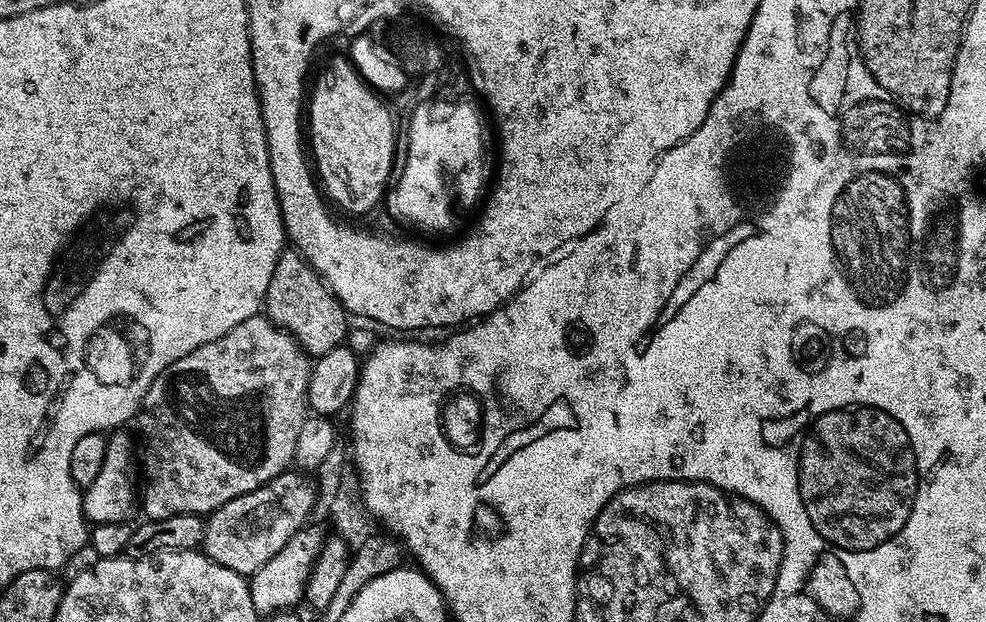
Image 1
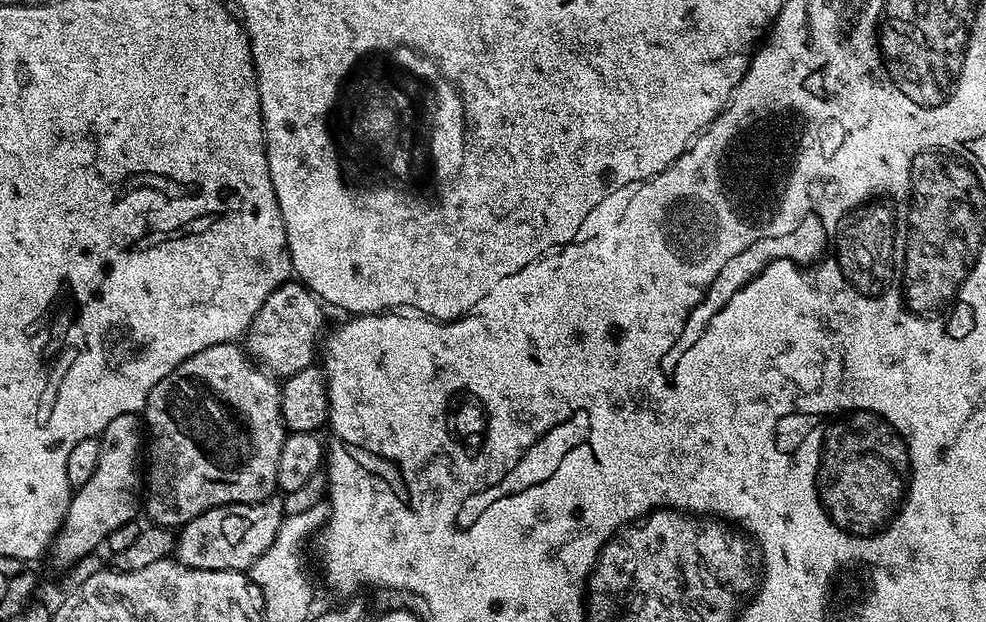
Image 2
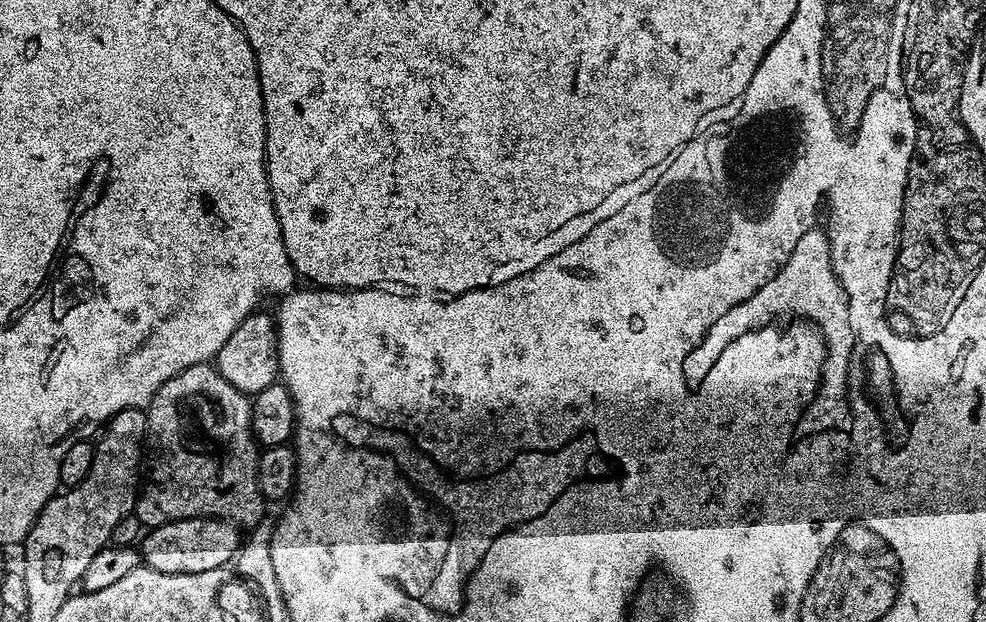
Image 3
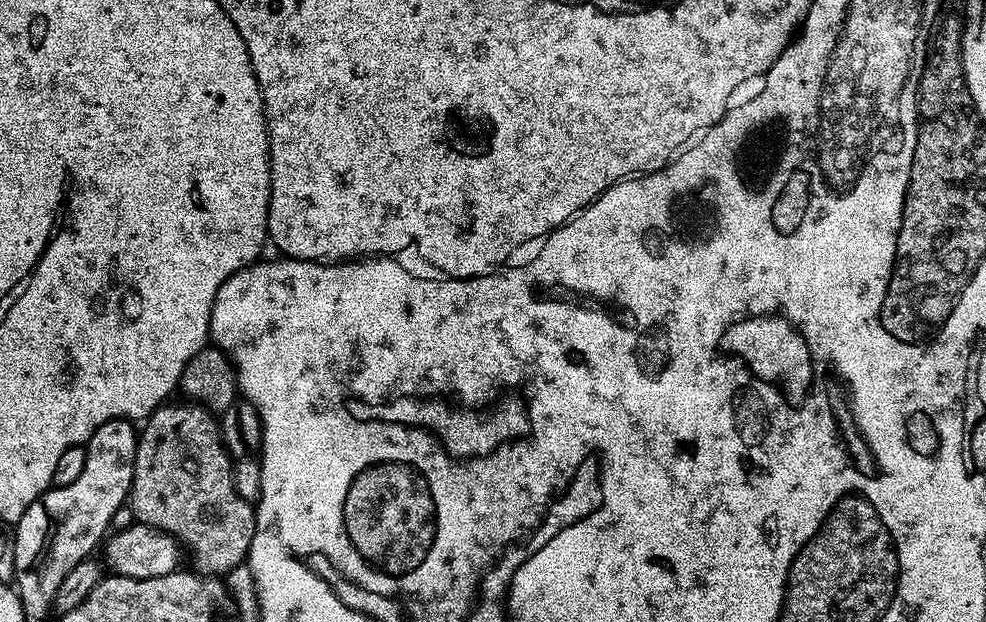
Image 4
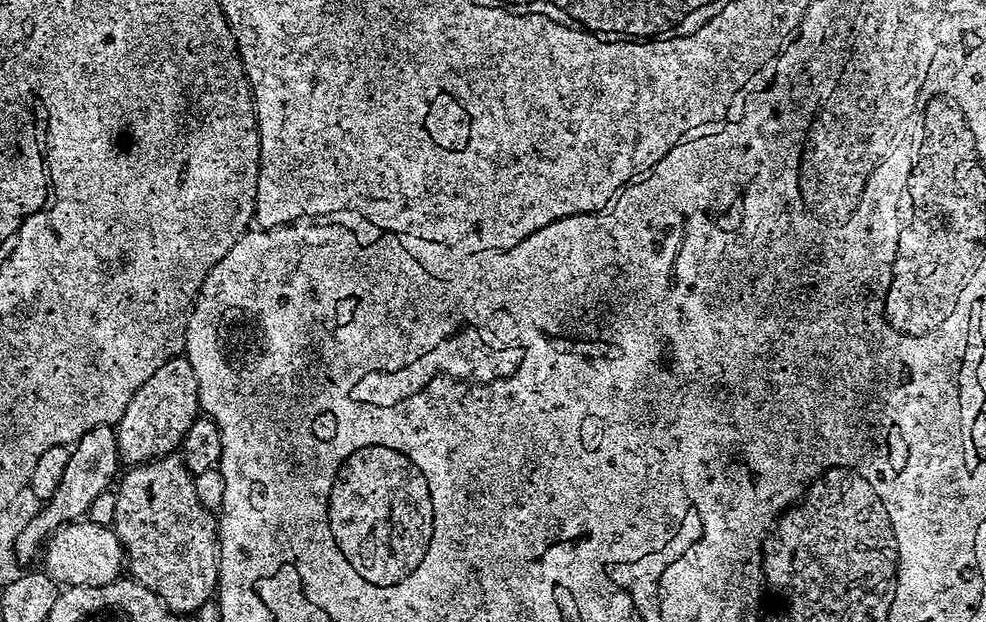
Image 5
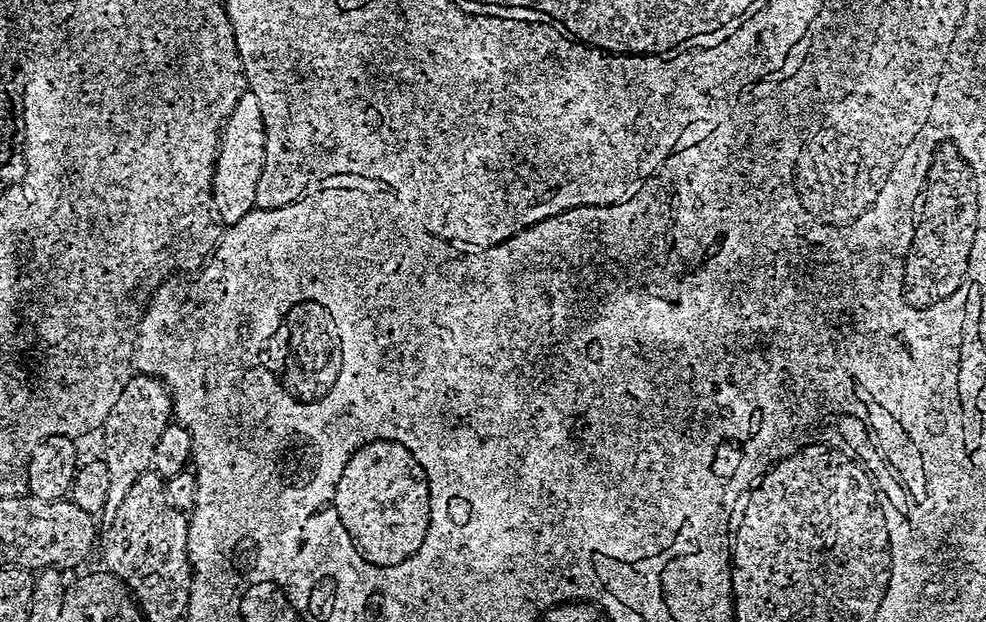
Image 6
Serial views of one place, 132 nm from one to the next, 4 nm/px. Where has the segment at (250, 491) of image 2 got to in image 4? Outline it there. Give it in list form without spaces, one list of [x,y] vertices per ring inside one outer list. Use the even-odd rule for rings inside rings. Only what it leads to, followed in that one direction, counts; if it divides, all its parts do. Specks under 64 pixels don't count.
[[[172,403],[161,404],[139,429],[130,503],[139,523],[169,532],[180,541],[187,555],[192,555],[191,567],[199,575],[220,578],[247,561],[256,529],[256,509],[241,498],[234,486],[234,460],[220,436],[217,417],[202,404]]]

